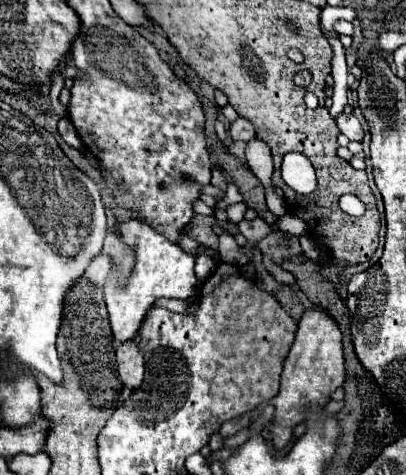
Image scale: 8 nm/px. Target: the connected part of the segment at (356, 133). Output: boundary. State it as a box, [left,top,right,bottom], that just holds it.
[336,113,364,141]

